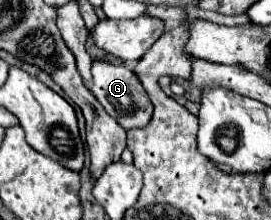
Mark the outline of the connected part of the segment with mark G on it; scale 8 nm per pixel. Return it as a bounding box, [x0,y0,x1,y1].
[91,58,153,130]

